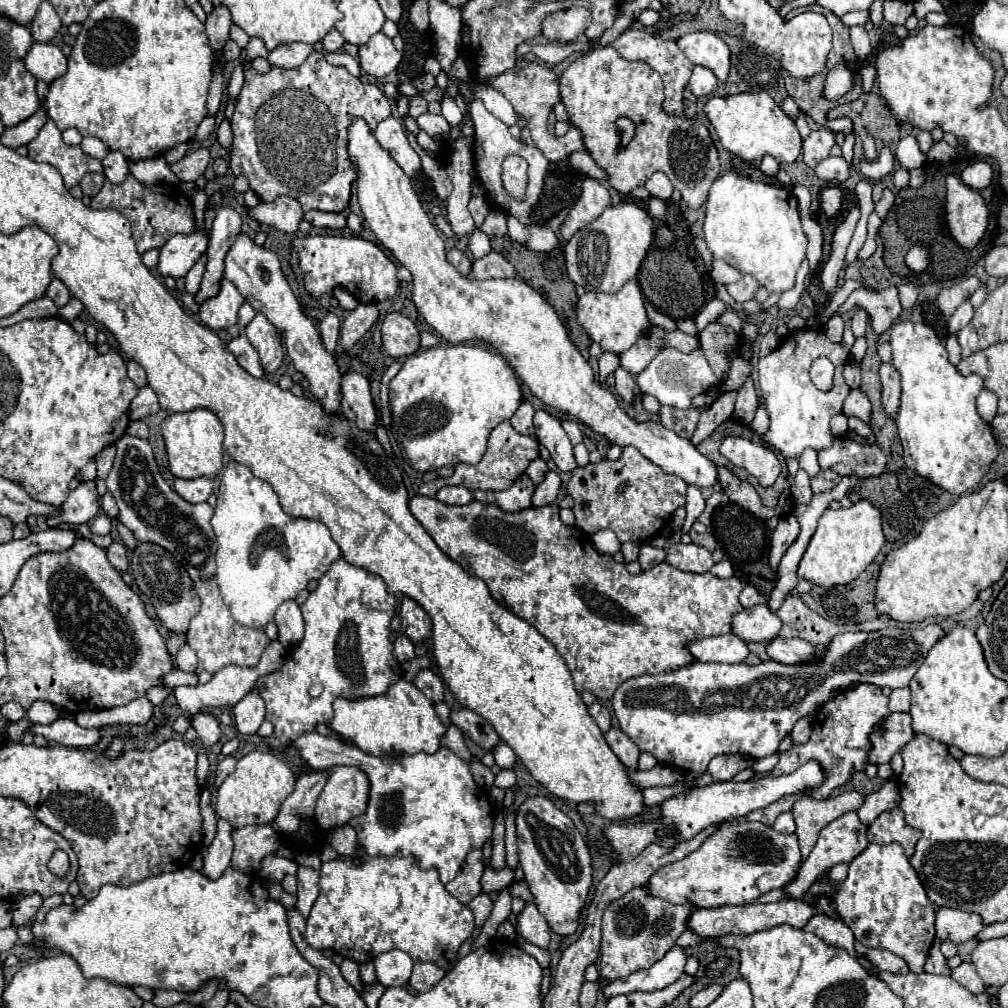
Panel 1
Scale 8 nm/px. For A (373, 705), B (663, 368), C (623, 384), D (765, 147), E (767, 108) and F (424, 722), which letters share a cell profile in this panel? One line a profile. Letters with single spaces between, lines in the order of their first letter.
A F
B
C
D E

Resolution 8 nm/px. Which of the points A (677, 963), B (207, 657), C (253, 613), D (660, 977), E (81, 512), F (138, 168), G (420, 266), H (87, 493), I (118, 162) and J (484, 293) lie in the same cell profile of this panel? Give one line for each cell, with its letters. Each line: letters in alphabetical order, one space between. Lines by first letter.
A D
B
C
E H
F
G J
I

